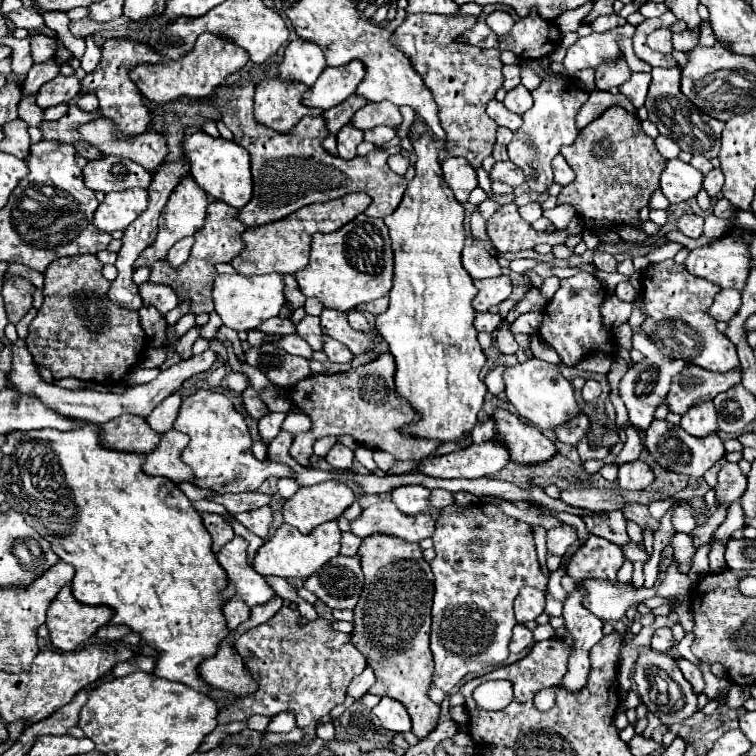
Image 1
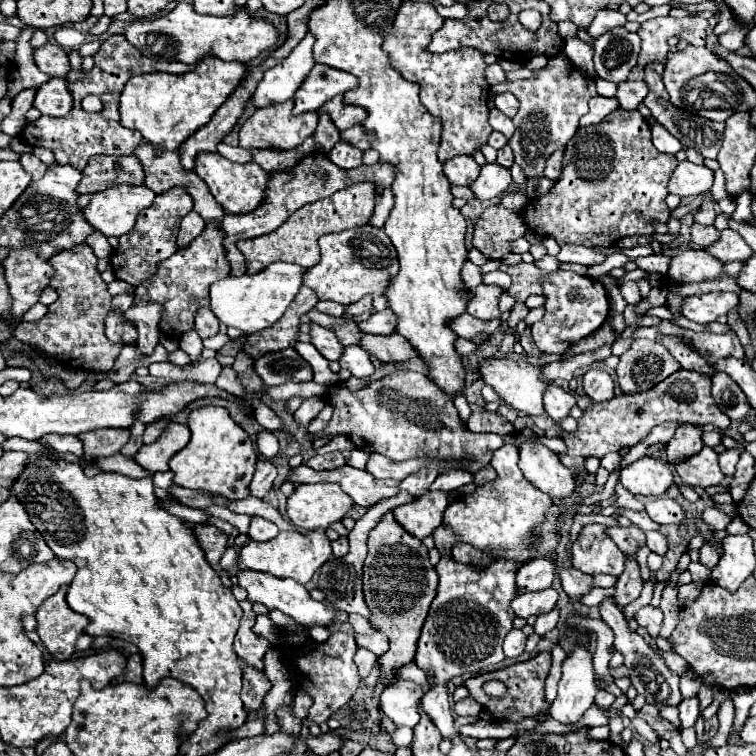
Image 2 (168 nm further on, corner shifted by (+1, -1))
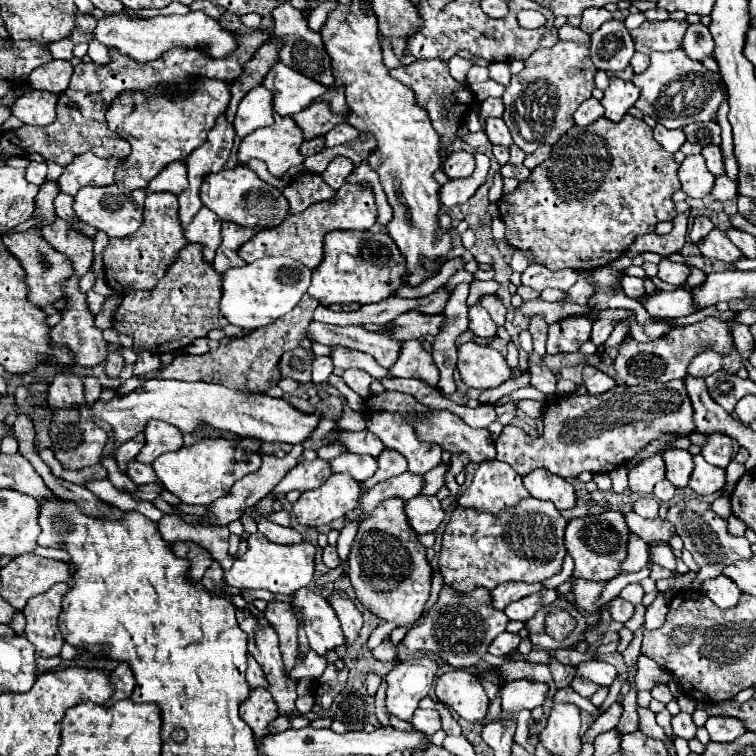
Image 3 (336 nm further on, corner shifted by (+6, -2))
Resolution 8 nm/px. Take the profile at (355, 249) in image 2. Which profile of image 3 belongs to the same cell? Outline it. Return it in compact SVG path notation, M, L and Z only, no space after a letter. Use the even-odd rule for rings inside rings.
M335 230L325 238L325 258L313 270L313 280L307 292L323 306L349 302L373 304L389 298L403 284L403 274L405 258L401 258L397 244L389 238L389 234Z

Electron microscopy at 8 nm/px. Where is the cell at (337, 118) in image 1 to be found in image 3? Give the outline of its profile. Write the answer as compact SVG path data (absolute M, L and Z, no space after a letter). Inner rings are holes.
M313 138L313 140L309 140L309 142L303 142L301 144L301 156L311 156L311 154L317 154L317 152L321 152L323 150L323 146L325 146L325 140L323 138Z

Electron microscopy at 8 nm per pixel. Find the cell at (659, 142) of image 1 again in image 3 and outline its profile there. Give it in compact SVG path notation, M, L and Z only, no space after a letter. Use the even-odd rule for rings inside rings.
M661 124L655 126L653 134L655 134L655 140L671 154L675 154L681 148L681 144L685 142L685 132L683 130L667 130Z

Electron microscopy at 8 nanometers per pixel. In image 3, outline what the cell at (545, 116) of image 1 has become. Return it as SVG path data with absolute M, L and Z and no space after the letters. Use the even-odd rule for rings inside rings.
M557 42L551 48L535 50L521 74L511 76L501 100L505 104L503 120L513 136L513 142L523 152L533 152L537 146L555 144L575 122L573 112L591 96L595 88L597 68L589 58L589 46L577 42Z

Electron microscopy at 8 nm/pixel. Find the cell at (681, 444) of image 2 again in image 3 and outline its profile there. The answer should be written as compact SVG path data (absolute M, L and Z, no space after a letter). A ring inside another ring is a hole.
M667 450L663 454L663 460L667 464L667 480L675 488L687 488L689 476L693 472L693 456L687 450Z

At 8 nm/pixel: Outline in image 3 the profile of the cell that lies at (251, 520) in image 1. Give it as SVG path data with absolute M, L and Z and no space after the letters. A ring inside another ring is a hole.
M255 518L257 522L257 528L261 534L265 534L271 542L277 542L277 544L299 544L303 540L303 536L293 530L293 528L283 528L279 524L273 524L269 520L261 520L261 518Z

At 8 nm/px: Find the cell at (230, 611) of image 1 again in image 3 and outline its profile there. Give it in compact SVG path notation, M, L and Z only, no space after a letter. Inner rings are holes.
M251 654L247 656L247 660L249 660L249 668L247 668L247 682L249 682L249 686L251 688L267 688L269 684L267 684L267 678L265 678L261 666L257 666L257 662L253 662Z

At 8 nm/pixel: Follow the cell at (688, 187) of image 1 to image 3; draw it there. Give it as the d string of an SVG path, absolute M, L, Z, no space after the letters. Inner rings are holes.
M701 154L687 156L679 168L679 180L681 188L691 196L691 198L703 198L713 190L715 176L707 170L705 158Z

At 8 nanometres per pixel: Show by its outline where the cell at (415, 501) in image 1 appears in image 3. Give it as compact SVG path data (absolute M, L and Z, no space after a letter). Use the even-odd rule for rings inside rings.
M389 410L379 412L367 412L365 414L367 428L381 438L381 442L389 448L399 450L401 456L409 462L409 472L413 474L425 474L427 470L435 468L441 462L441 448L421 442L407 422L401 422L399 414L393 414Z

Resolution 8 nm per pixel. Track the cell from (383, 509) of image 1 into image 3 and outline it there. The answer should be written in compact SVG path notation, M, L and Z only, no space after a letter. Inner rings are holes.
M423 494L405 502L405 514L409 518L411 528L417 534L435 532L445 518L437 496L423 496Z

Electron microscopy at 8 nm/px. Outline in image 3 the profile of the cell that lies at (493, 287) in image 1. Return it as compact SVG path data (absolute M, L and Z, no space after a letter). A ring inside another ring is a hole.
M477 304L469 310L469 330L475 332L479 338L495 338L497 336L497 324L491 320L489 312Z

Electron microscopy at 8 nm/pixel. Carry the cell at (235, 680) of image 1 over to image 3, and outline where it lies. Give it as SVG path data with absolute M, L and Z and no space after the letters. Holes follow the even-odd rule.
M259 688L251 690L251 696L241 704L239 714L249 724L255 738L261 740L265 738L265 734L269 734L269 724L279 716L279 710L269 690Z

